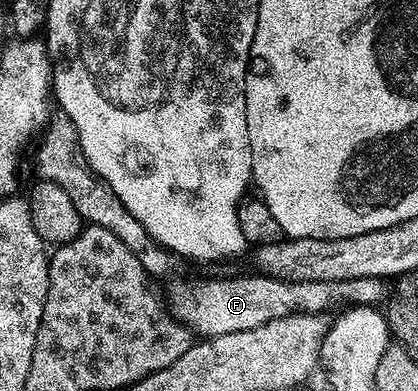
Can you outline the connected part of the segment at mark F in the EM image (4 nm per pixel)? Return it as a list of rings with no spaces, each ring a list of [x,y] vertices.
[[[256,276],[225,277],[222,281],[209,281],[191,293],[177,293],[171,304],[172,312],[198,338],[208,339],[235,331],[251,331],[251,327],[263,327],[263,323],[271,323],[271,319],[283,319],[296,313],[325,315],[328,309],[337,309],[340,305],[377,307],[382,304],[381,300],[386,300],[386,282],[380,277],[346,281],[280,281],[277,277]]]

